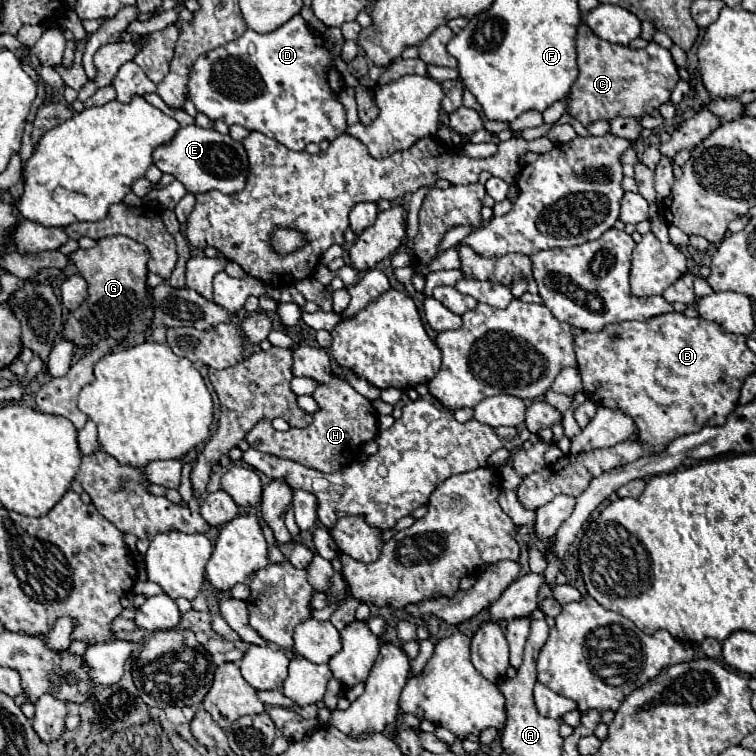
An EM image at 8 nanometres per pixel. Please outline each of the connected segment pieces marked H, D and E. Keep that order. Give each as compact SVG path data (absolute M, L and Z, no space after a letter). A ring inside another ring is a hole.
M299 345L293 349L293 375L311 377L321 385L313 393L319 403L319 411L313 415L313 423L305 429L291 427L287 431L275 431L269 419L261 419L245 437L245 441L263 453L301 463L321 473L333 473L345 465L355 463L361 457L361 445L377 435L377 411L363 395L359 395L347 381L331 375L331 361L325 349Z
M295 15L271 33L261 35L253 29L247 29L235 41L201 55L193 65L187 89L197 111L205 113L211 121L221 119L227 125L237 123L245 129L257 129L293 151L303 151L307 143L321 143L323 139L333 141L341 133L345 133L345 107L339 101L343 85L345 83L335 67L333 53L325 47L323 39L309 29L303 17Z
M199 125L181 127L173 139L165 147L157 147L153 153L155 165L163 171L173 175L181 181L189 193L207 193L207 191L221 191L227 195L239 193L245 187L249 175L249 161L243 145L229 135L221 135L215 129L203 129Z

